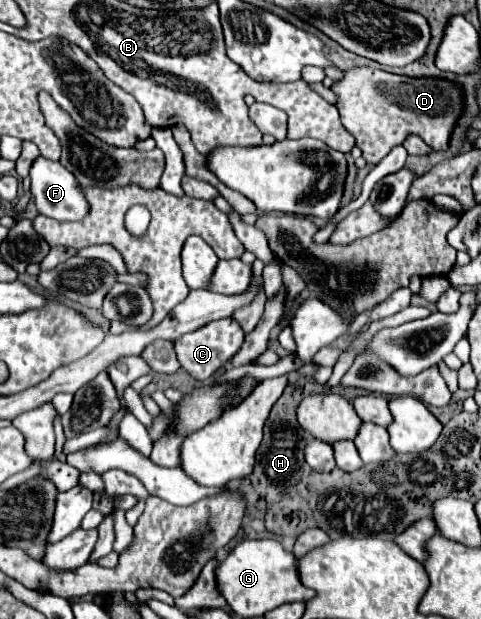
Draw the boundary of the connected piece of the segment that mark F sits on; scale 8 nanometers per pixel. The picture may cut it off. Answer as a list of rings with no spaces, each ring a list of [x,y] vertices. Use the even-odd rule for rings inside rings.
[[[41,156],[41,158],[37,158],[37,162],[33,162],[29,176],[31,176],[31,194],[33,194],[39,214],[61,220],[61,222],[65,222],[65,220],[77,222],[89,214],[89,202],[85,198],[81,184],[61,162],[49,162]]]

